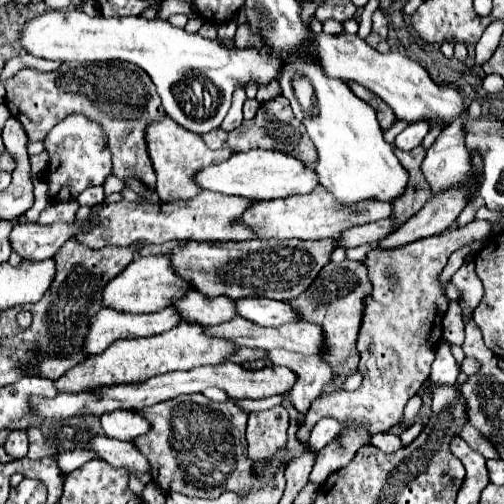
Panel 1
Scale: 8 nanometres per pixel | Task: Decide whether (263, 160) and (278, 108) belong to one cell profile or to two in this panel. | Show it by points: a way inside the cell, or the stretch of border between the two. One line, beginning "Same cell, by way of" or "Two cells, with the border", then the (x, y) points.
Two cells, with the border (234, 152), (247, 152), (258, 149), (273, 150), (293, 156), (295, 157), (295, 159), (302, 161), (302, 164), (314, 166)

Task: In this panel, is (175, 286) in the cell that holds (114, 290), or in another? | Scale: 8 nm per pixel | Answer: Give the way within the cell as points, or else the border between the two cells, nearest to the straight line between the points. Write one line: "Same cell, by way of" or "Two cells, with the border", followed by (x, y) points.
Same cell, by way of (144, 284)

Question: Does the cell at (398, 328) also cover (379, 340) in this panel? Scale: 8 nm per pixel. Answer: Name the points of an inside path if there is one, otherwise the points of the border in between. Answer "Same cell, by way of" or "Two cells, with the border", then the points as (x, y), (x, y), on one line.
Same cell, by way of (393, 338)

